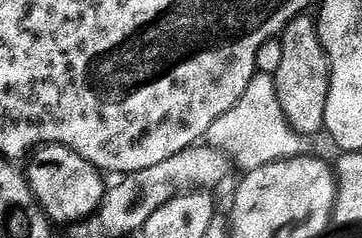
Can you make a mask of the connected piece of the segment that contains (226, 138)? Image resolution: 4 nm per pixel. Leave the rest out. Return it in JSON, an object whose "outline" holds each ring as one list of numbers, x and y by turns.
{"outline":[[265,71,258,72,251,79,247,91,243,91,243,99,227,111,227,115,219,115,215,123,211,123,207,145,218,149,233,159,238,157,246,161,249,167,271,164,292,157,302,156,303,139,287,123,283,115,283,107,279,107,279,95,275,91,272,76]]}

